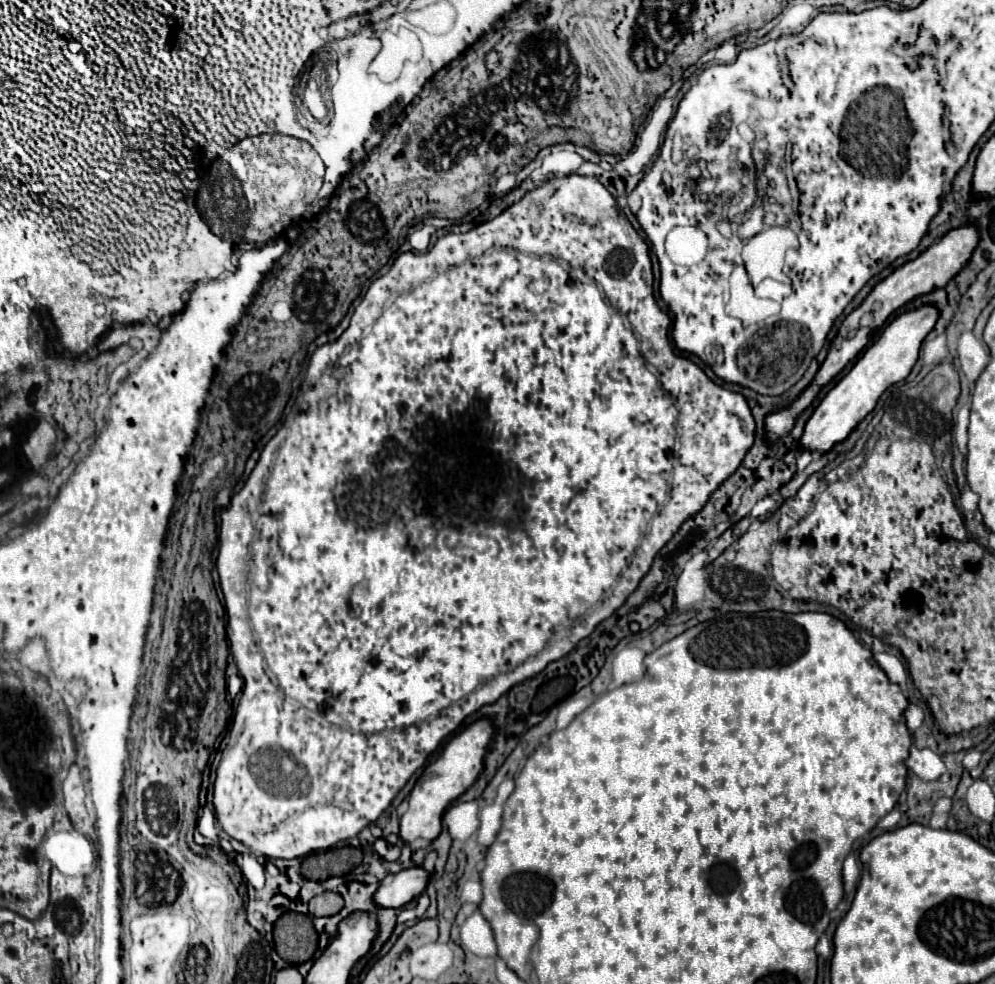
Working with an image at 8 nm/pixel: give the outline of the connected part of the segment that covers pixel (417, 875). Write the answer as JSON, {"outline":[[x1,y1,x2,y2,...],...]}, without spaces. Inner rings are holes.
{"outline":[[409,867,393,877,387,875,375,893,375,903,381,907,403,907,425,891,429,879,431,871,425,867]]}

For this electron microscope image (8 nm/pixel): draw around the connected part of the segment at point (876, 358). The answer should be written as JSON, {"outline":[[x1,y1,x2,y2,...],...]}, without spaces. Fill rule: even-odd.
{"outline":[[921,307,907,313,901,313,895,317,881,337,867,347,867,351,857,359,857,363,851,367,851,371,821,399,809,421,805,423,803,435,801,435,801,451,813,451,819,455,829,453,837,443,843,443,849,439,849,435,859,427,859,423,873,411,879,397,889,385,899,383,905,379,911,371,911,367,917,361,919,347,927,333,933,329,937,321,937,309,933,307]]}

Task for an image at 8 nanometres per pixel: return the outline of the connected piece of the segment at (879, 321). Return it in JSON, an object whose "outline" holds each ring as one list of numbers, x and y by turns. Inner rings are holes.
{"outline":[[965,223,957,229,951,229,947,235,943,235,941,241,933,243,927,251,923,251,917,259,913,261,907,261,905,265,901,265,899,269,895,269,887,279,883,279,881,283,875,285,875,289,869,293,869,297,851,313,845,317,837,337,833,339,831,343,831,349,829,349,829,355,825,359,825,363,821,365,821,369,817,371,815,375,815,381,803,391,803,395,791,403,789,407,785,409,779,409,775,411,773,415,769,415,765,419,765,429,767,429,767,439,769,441,775,441,775,439,781,439,785,437,793,425,795,425,795,419,801,415,801,411,815,399,815,395,819,393,819,389,823,385,827,385,849,361,853,361,861,349,867,347,867,343,871,341,873,333,897,311,901,309,903,305,907,305,909,301,913,301,915,297,921,297,921,295,927,295,931,293,933,289,943,289,969,261,969,257,973,255,973,249,977,247,977,229,973,229,973,225]]}

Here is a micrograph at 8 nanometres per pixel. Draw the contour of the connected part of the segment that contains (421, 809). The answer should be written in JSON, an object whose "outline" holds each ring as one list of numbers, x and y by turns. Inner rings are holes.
{"outline":[[481,719,473,725,469,725,463,733,455,735,447,743,447,747,443,749,439,759,433,761,423,771,423,775,419,777,419,781,415,783,415,787,409,795,409,807,399,821,399,837,403,839,403,843,413,843,415,839,425,839,431,843,439,837,443,813,477,779,477,775,481,771,481,761,483,761,485,749,491,739,493,739,493,725,491,725,491,721]]}

